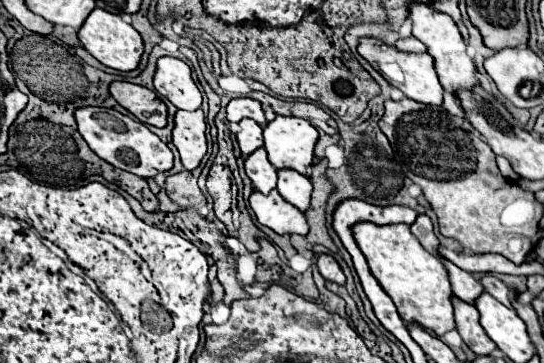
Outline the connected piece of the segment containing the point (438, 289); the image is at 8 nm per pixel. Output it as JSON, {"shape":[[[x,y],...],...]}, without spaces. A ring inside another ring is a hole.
{"shape":[[[426,214],[418,216],[418,220],[412,224],[412,232],[410,232],[410,226],[406,224],[396,224],[386,228],[378,228],[376,224],[358,224],[358,228],[354,228],[354,238],[358,240],[362,254],[366,256],[372,276],[378,280],[382,290],[392,298],[402,320],[418,322],[424,326],[424,330],[432,332],[438,338],[444,336],[448,330],[456,328],[452,296],[456,294],[462,302],[476,304],[478,296],[484,292],[482,284],[472,274],[460,270],[458,266],[454,266],[444,258],[440,258],[442,262],[436,258],[438,256],[436,248],[440,246],[440,242]],[[448,274],[450,274],[450,280],[448,280]],[[452,288],[454,288],[454,294],[452,294]]]}

